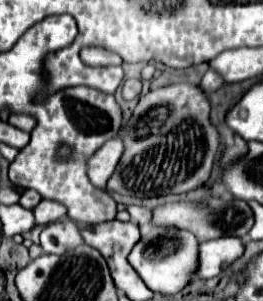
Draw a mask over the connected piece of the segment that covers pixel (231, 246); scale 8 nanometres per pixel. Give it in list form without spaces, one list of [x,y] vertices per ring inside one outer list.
[[[219,238],[219,240],[207,240],[199,244],[199,260],[197,270],[193,272],[195,278],[213,278],[221,270],[225,270],[231,262],[235,262],[243,254],[245,246],[239,238]]]

